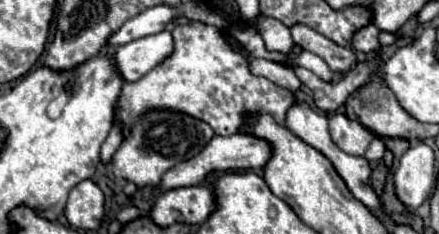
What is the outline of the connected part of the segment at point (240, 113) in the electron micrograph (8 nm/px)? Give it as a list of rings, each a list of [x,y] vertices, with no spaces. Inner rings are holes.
[[[189,21],[176,26],[172,36],[173,53],[139,81],[123,85],[115,119],[125,123],[125,135],[129,135],[131,125],[149,109],[183,111],[209,123],[217,135],[233,135],[249,117],[261,113],[269,113],[279,125],[285,125],[285,113],[289,105],[295,105],[293,93],[265,77],[253,75],[247,59],[227,43],[217,27]]]

